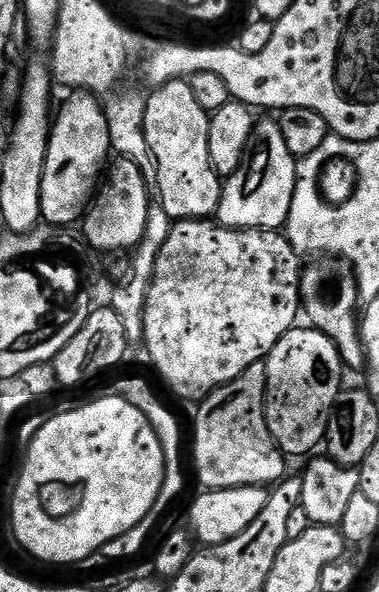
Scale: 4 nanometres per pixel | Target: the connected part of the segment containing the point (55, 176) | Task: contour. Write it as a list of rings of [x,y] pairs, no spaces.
[[[86,91],[72,94],[54,114],[45,175],[41,179],[42,220],[60,227],[68,227],[75,220],[76,224],[86,214],[104,176],[107,153],[112,152],[107,110],[102,104],[99,106],[100,98]]]

